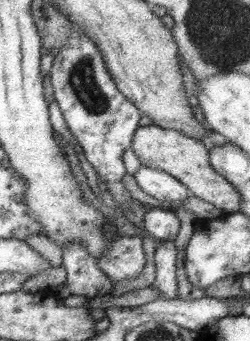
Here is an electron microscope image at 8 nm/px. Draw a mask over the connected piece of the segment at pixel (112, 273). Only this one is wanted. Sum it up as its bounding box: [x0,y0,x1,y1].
[96,236,145,282]

